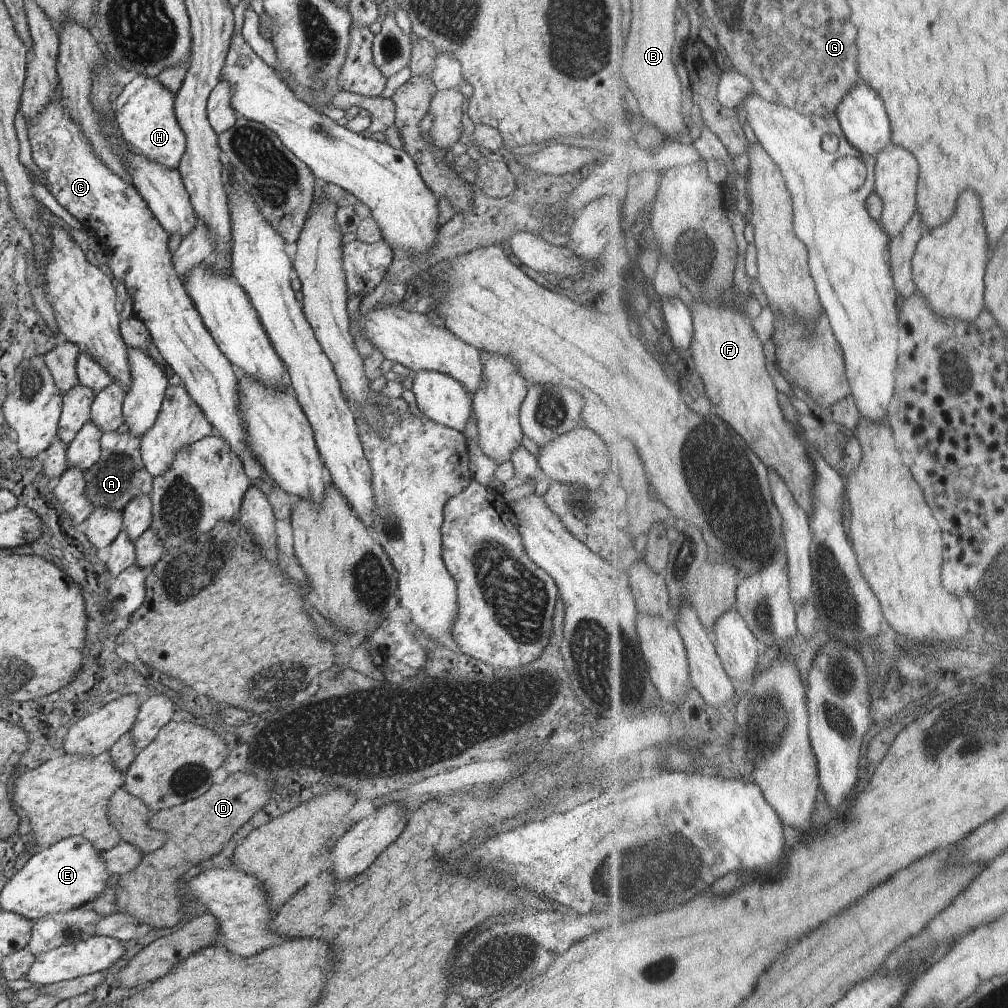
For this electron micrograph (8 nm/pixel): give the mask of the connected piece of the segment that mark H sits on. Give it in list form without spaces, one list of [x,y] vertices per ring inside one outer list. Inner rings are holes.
[[[140,74],[124,87],[115,104],[116,122],[126,146],[134,154],[162,164],[170,170],[177,168],[186,148],[186,136],[176,120],[175,98],[176,95],[160,84],[158,77],[150,78]]]

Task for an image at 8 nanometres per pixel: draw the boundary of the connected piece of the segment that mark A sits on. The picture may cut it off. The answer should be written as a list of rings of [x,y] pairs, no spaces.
[[[128,432],[103,433],[100,438],[100,458],[84,471],[86,496],[95,508],[108,506],[112,510],[123,510],[132,498],[140,494],[151,494],[154,476],[146,470],[142,462],[141,442],[142,436],[132,436]]]

